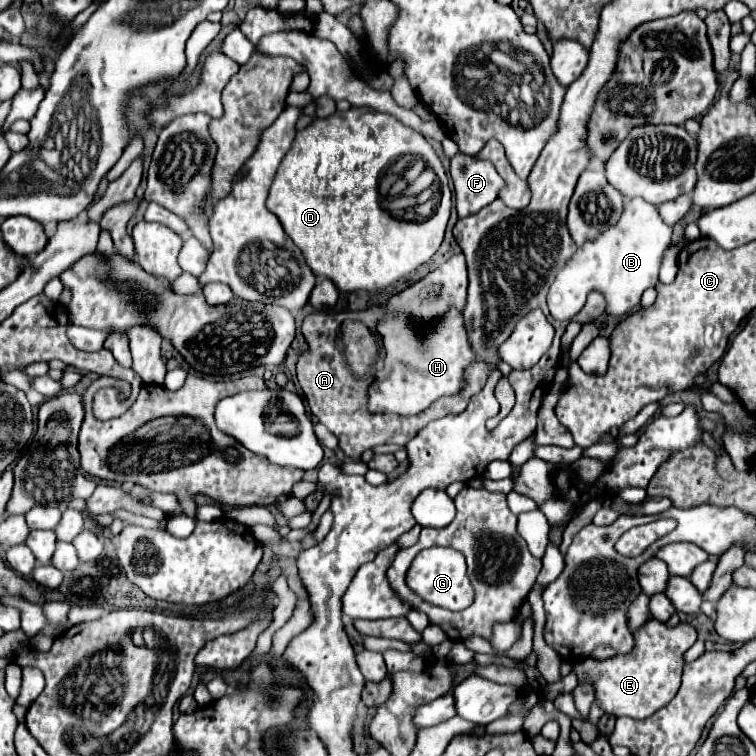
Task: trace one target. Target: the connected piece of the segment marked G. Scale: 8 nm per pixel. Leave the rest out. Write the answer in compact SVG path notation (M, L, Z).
M430 547L416 555L410 571L408 585L414 589L424 601L451 611L461 611L469 607L474 600L474 589L467 576L467 564L464 555L450 547Z

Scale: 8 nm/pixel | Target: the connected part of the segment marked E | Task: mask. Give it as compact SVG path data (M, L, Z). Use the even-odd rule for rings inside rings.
M656 619L646 621L640 629L634 631L636 649L628 653L628 657L612 657L604 661L596 661L592 657L574 665L578 673L578 681L592 681L596 685L596 703L610 715L620 717L628 715L632 719L650 717L660 707L668 705L668 701L678 693L684 653L698 639L696 629L688 623L678 623L676 627L668 627Z

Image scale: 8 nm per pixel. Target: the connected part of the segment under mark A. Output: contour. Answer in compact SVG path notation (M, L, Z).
M310 313L302 323L302 333L308 341L308 349L302 351L298 359L298 383L306 395L306 401L312 413L318 417L322 425L326 425L336 437L338 447L350 459L358 459L362 451L376 447L376 445L406 445L424 425L434 419L440 419L448 413L460 413L466 409L472 395L476 395L488 377L491 366L484 362L470 365L464 372L464 381L468 381L466 389L460 389L456 397L440 397L434 401L424 413L416 413L416 417L380 417L380 413L368 413L368 387L370 379L354 379L350 371L344 367L340 343L338 343L338 329L340 323L346 319L346 313Z

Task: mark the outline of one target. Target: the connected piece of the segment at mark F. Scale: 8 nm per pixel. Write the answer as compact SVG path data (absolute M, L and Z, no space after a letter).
M458 153L452 159L450 175L456 189L458 217L478 213L482 207L490 205L504 187L502 177L490 161L480 161L464 153Z

